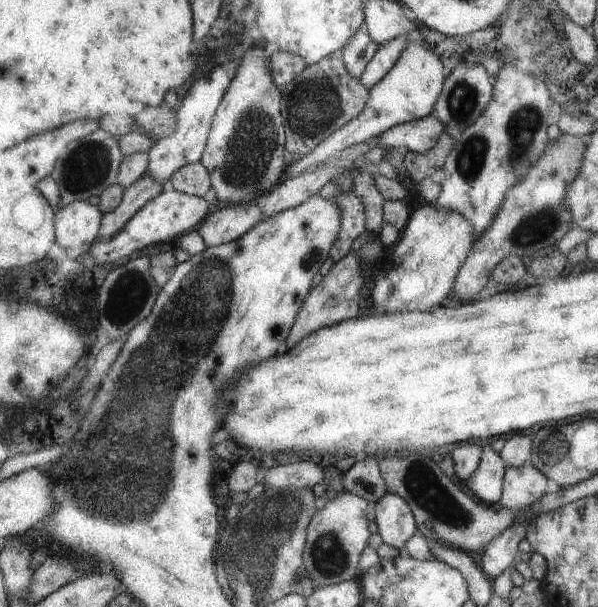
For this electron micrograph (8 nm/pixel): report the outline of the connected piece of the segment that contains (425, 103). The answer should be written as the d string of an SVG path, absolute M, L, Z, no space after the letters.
M411 41L404 48L389 74L370 88L370 97L365 110L348 125L335 131L315 150L295 161L295 164L289 168L289 176L299 176L305 171L319 167L347 148L378 137L395 125L420 119L433 113L437 99L444 89L445 81L441 58L425 42L422 41L419 44L419 42Z

